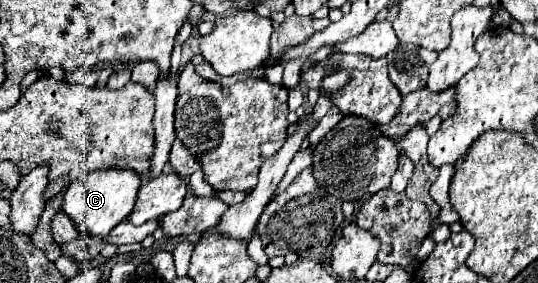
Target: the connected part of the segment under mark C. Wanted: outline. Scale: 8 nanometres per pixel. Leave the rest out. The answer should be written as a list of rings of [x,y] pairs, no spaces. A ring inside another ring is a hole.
[[[114,167],[114,169],[88,173],[68,185],[62,211],[68,213],[68,217],[72,217],[72,221],[80,229],[80,233],[88,233],[94,237],[106,237],[110,233],[110,229],[114,229],[134,209],[134,201],[136,201],[140,183],[142,183],[142,179],[130,169]]]

